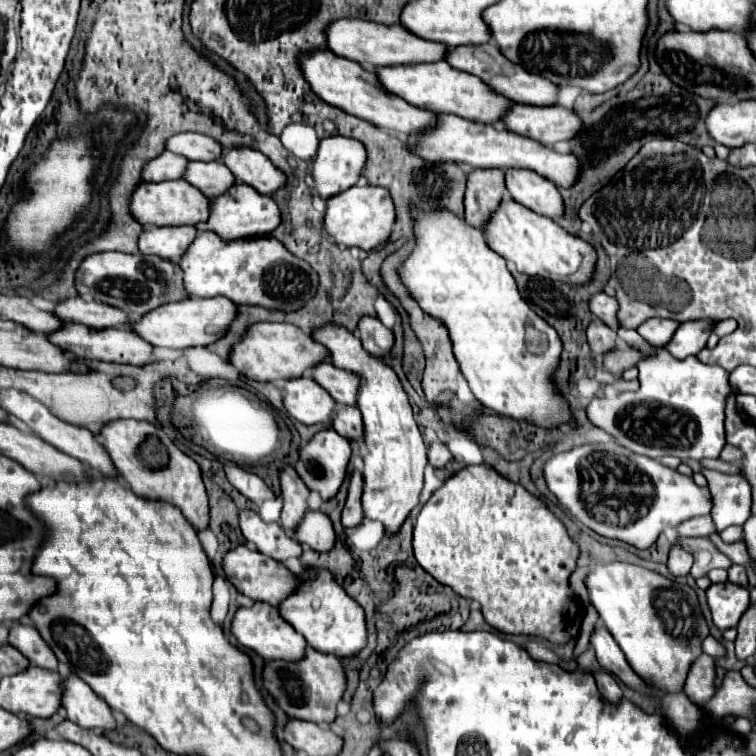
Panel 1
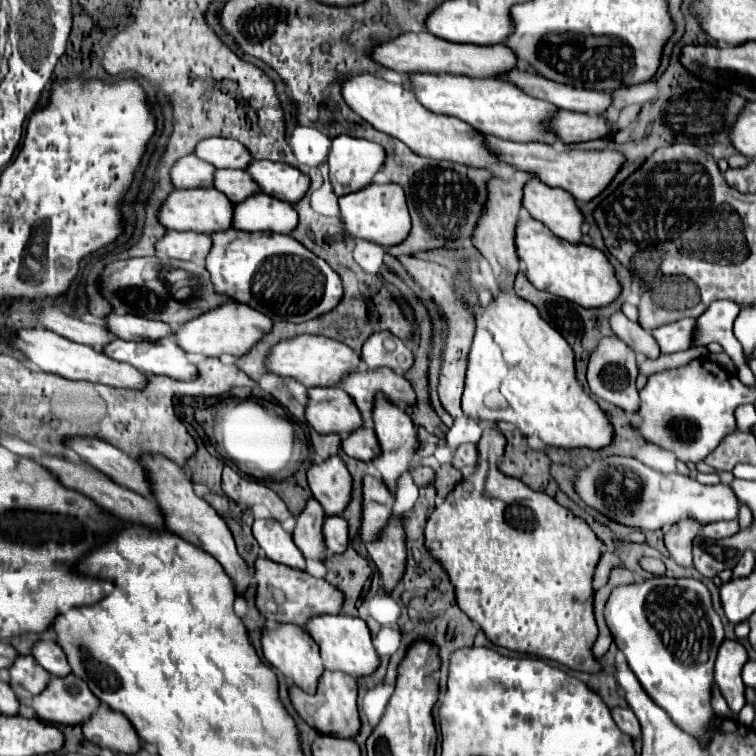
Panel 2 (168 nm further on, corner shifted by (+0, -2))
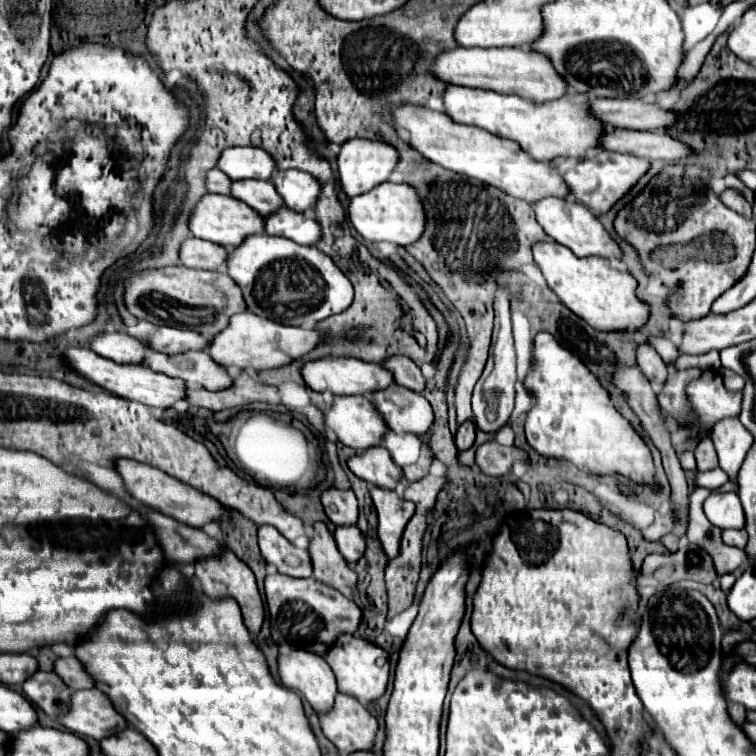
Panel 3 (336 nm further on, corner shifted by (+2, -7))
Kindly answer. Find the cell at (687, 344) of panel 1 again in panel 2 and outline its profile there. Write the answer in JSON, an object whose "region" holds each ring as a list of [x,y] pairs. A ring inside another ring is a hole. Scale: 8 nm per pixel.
{"region":[[[716,300],[708,306],[708,310],[698,318],[696,340],[692,346],[706,346],[708,342],[718,342],[724,352],[736,364],[736,370],[750,370],[744,364],[744,352],[740,342],[732,334],[732,324],[740,314],[740,304],[734,300]]]}

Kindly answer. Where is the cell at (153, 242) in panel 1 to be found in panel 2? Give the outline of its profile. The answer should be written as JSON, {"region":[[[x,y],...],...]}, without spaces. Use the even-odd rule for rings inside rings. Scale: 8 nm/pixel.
{"region":[[[168,230],[166,236],[156,244],[156,252],[160,256],[190,260],[196,264],[204,264],[210,248],[212,248],[212,238],[208,234],[176,232],[176,230]]]}

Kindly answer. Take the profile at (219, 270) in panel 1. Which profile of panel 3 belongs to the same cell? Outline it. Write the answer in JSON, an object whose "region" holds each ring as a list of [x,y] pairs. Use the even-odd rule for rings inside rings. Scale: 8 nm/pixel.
{"region":[[[248,235],[242,245],[228,253],[226,269],[240,285],[246,309],[280,325],[312,329],[318,321],[348,309],[354,297],[350,281],[328,255],[282,237]]]}

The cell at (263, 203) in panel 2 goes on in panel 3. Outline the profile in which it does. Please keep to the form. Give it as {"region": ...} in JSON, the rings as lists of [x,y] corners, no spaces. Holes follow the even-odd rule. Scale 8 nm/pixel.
{"region":[[[278,209],[264,217],[264,229],[268,235],[292,239],[298,245],[314,245],[320,239],[320,225],[310,213],[296,213],[292,209]]]}

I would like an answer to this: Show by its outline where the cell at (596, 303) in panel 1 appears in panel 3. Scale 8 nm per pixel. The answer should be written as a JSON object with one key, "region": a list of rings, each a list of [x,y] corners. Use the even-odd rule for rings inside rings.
{"region":[[[638,343],[636,347],[636,363],[640,367],[640,371],[648,377],[648,381],[658,389],[666,377],[668,377],[668,369],[666,363],[662,361],[662,357],[654,351],[654,347],[650,347],[648,343]]]}

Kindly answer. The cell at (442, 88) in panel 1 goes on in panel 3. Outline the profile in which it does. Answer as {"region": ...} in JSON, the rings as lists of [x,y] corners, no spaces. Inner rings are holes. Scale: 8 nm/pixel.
{"region":[[[450,85],[446,87],[442,99],[444,113],[448,113],[448,117],[454,117],[456,123],[476,125],[498,137],[518,141],[518,145],[522,145],[522,149],[526,149],[526,153],[530,153],[538,161],[552,161],[554,157],[584,159],[590,149],[596,149],[600,139],[598,133],[602,131],[602,123],[586,115],[588,95],[580,93],[570,93],[556,101],[536,103],[518,95],[502,95],[496,91]]]}

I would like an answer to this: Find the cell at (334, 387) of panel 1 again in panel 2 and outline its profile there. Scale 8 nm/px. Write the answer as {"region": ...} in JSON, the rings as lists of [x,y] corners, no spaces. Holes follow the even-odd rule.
{"region":[[[360,366],[356,372],[350,372],[342,384],[344,392],[356,398],[358,408],[362,410],[366,424],[372,424],[372,408],[378,392],[384,392],[386,400],[398,408],[416,406],[416,392],[412,384],[388,368],[370,370]]]}

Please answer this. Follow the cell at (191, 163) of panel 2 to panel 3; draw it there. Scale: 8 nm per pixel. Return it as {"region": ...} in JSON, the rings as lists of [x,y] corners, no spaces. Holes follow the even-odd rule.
{"region":[[[214,167],[206,173],[206,189],[208,189],[208,193],[230,195],[230,177]]]}

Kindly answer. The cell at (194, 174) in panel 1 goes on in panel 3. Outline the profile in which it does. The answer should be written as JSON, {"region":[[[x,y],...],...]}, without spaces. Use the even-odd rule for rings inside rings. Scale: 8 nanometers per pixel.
{"region":[[[242,179],[242,181],[232,181],[230,185],[230,195],[260,215],[274,213],[284,205],[282,197],[278,197],[274,185],[270,181],[258,181],[258,179]]]}

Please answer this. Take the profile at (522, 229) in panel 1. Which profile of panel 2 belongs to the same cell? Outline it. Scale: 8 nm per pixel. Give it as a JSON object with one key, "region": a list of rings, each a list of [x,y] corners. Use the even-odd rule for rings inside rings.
{"region":[[[520,220],[516,230],[516,248],[520,260],[526,266],[528,280],[538,290],[566,298],[586,310],[604,308],[612,304],[622,292],[622,286],[616,280],[616,270],[602,250],[586,244],[570,244],[554,236],[542,222]]]}

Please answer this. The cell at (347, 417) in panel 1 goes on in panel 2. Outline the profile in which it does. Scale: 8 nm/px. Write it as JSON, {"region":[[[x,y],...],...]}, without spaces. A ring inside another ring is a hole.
{"region":[[[358,428],[342,442],[342,450],[354,460],[370,462],[380,454],[380,444],[370,428]]]}

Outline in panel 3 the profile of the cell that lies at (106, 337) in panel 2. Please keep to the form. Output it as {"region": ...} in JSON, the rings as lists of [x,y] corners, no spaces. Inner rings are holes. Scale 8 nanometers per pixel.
{"region":[[[98,333],[94,339],[88,341],[88,347],[116,363],[140,363],[146,357],[148,347],[126,333]]]}

